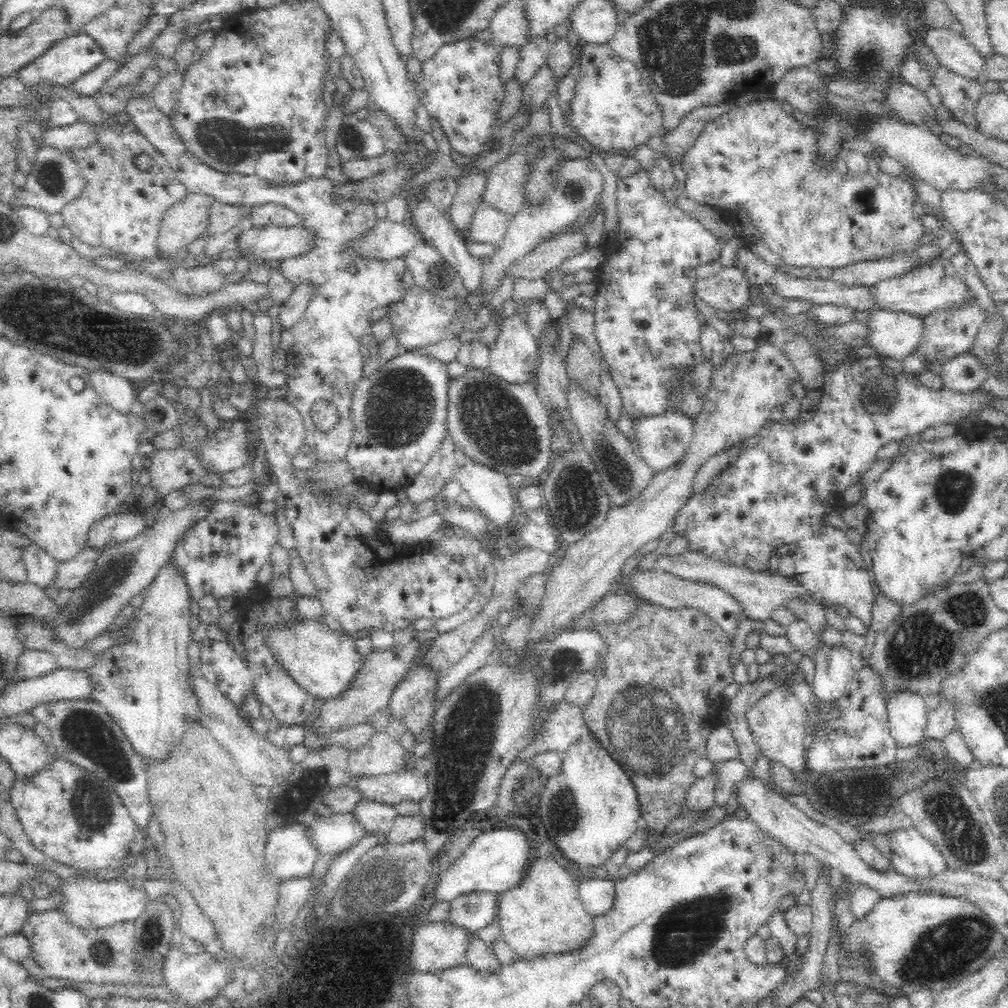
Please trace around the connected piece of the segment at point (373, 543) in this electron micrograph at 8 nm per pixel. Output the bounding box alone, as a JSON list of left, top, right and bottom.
[284,486,478,634]

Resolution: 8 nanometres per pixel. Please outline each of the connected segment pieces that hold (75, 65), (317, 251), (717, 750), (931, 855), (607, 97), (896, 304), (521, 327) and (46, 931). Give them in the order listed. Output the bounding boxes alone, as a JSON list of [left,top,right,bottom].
[[18,31,108,87],[125,100,406,461],[705,722,741,763],[884,825,947,878],[568,43,662,154],[864,250,968,317],[483,313,537,384],[20,909,138,986]]

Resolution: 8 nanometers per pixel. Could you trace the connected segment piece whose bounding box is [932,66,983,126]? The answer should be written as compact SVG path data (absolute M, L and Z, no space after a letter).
M938 66L936 80L932 84L940 91L942 108L954 115L954 119L968 126L976 126L975 103L983 92L975 80L951 74Z

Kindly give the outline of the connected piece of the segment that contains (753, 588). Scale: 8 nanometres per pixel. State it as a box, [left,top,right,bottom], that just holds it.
[654,550,807,622]

